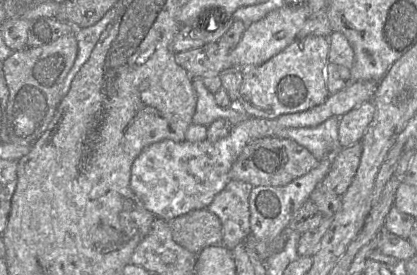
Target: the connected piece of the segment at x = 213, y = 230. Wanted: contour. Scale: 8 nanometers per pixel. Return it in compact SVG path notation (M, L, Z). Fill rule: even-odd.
M199 209L168 221L173 240L191 253L198 255L203 249L222 244L220 219L208 209Z

